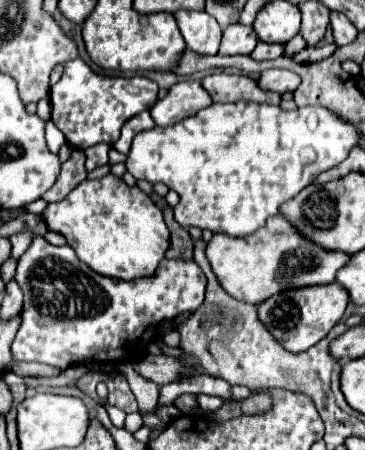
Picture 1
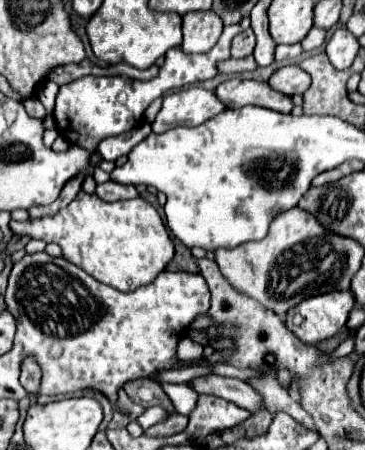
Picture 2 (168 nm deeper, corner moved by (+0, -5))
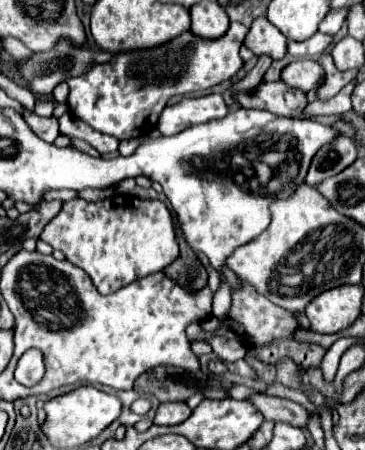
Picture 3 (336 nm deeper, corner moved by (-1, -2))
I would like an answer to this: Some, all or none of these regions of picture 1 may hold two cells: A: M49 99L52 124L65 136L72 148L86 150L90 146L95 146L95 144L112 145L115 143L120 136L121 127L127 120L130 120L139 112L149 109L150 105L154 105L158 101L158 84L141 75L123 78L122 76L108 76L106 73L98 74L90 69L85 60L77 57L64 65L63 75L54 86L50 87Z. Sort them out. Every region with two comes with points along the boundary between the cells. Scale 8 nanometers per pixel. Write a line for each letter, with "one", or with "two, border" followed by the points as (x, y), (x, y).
A: one

